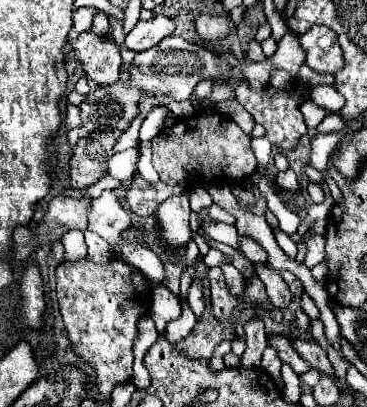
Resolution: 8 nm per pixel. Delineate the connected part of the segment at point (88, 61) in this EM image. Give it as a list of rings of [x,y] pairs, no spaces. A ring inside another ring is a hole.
[[[83,32],[75,40],[69,40],[69,44],[83,64],[89,80],[95,84],[113,84],[119,80],[121,56],[115,44],[101,42],[93,32]]]

